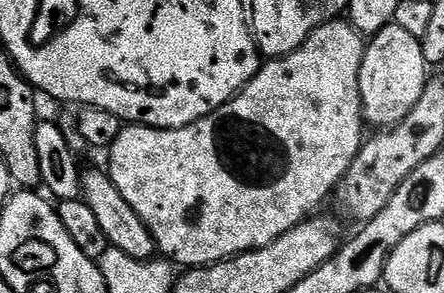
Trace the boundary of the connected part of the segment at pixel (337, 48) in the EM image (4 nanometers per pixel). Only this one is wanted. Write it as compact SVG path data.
M331 21L320 25L292 53L281 55L278 59L263 62L252 81L242 88L234 98L229 99L223 107L205 115L192 125L183 127L144 127L141 125L123 126L120 137L108 148L110 167L108 174L116 189L120 189L120 197L136 209L136 217L144 221L148 233L152 233L155 248L171 263L182 269L191 267L209 267L212 263L220 263L224 259L232 259L246 251L254 251L258 247L267 247L284 233L288 233L296 224L303 222L332 192L348 173L352 161L358 155L364 142L362 127L362 98L360 97L360 69L364 61L366 43L362 32L357 31L349 21Z

